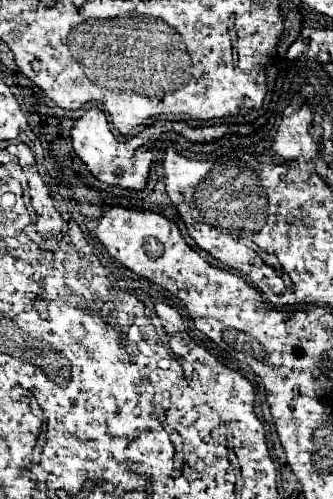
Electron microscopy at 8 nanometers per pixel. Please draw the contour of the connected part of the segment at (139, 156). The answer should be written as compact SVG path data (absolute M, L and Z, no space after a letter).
M94 106L94 108L86 110L82 118L74 120L70 138L74 144L74 152L82 158L82 162L90 168L90 172L98 180L102 180L110 186L122 186L128 190L144 188L150 164L152 164L152 146L154 146L154 130L152 128L146 128L144 132L134 136L134 140L122 142L112 134L106 114L98 106Z

